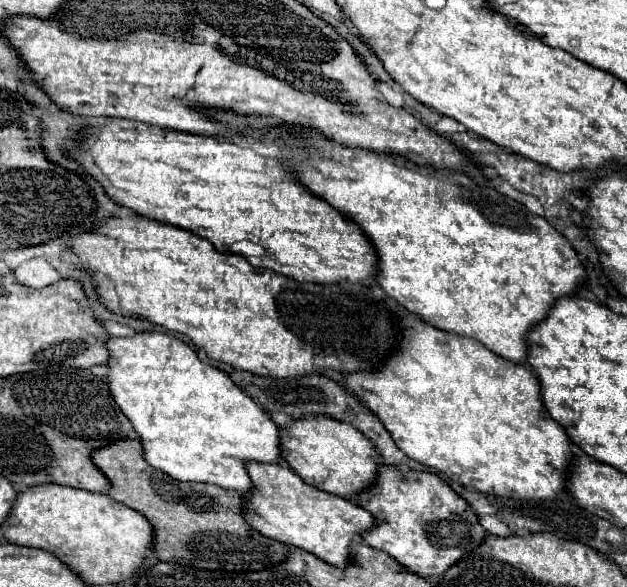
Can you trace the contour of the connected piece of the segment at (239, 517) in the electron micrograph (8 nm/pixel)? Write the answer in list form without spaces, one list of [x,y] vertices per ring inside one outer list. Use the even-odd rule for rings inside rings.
[[[119,439],[113,441],[99,451],[91,453],[95,467],[109,479],[111,489],[109,497],[139,511],[153,527],[153,543],[151,553],[159,561],[181,563],[191,567],[205,569],[221,569],[221,571],[247,571],[251,567],[271,567],[271,563],[281,563],[285,559],[287,547],[279,541],[263,537],[255,529],[251,529],[243,521],[243,497],[235,491],[227,491],[223,487],[215,487],[209,483],[181,483],[177,479],[167,477],[163,471],[151,467],[141,455],[141,443],[137,439]]]

